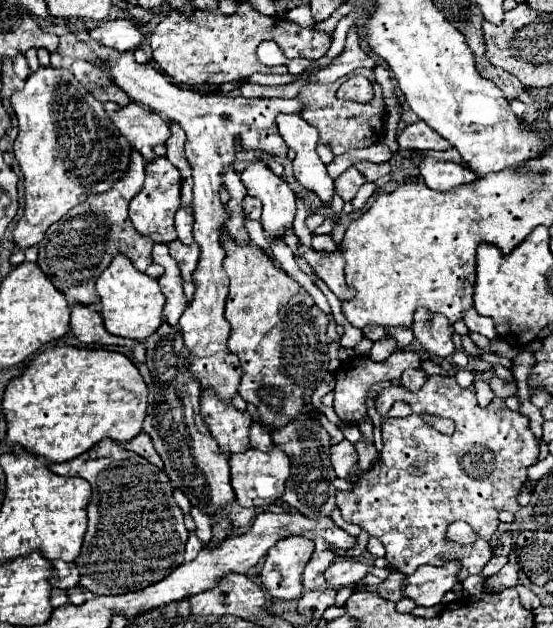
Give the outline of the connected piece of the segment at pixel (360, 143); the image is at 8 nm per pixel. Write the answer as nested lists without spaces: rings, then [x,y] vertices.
[[[357,68],[353,71],[355,74],[361,74],[365,76],[367,80],[371,80],[373,84],[373,90],[375,90],[375,96],[369,104],[349,104],[345,100],[339,100],[335,93],[337,88],[341,86],[349,76],[339,78],[333,84],[316,84],[310,83],[304,85],[296,99],[302,101],[307,108],[304,108],[301,112],[301,116],[309,122],[309,124],[315,124],[315,128],[319,130],[319,144],[329,144],[333,148],[333,154],[339,156],[347,150],[353,150],[353,148],[367,148],[371,144],[377,144],[379,138],[383,136],[383,128],[385,128],[385,118],[387,118],[387,112],[385,112],[385,100],[383,100],[383,94],[381,94],[381,86],[377,84],[375,76],[373,76],[373,70],[367,70],[367,68]]]

